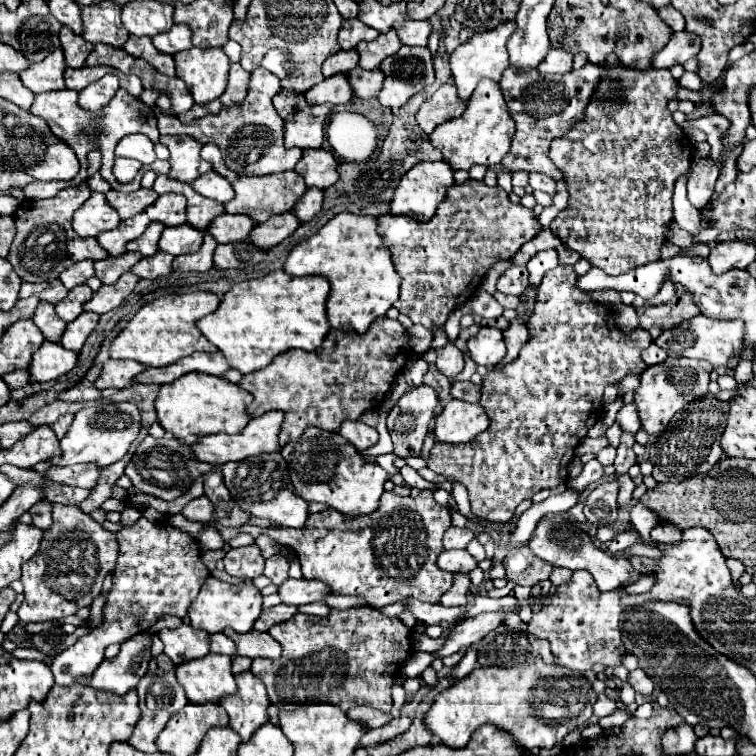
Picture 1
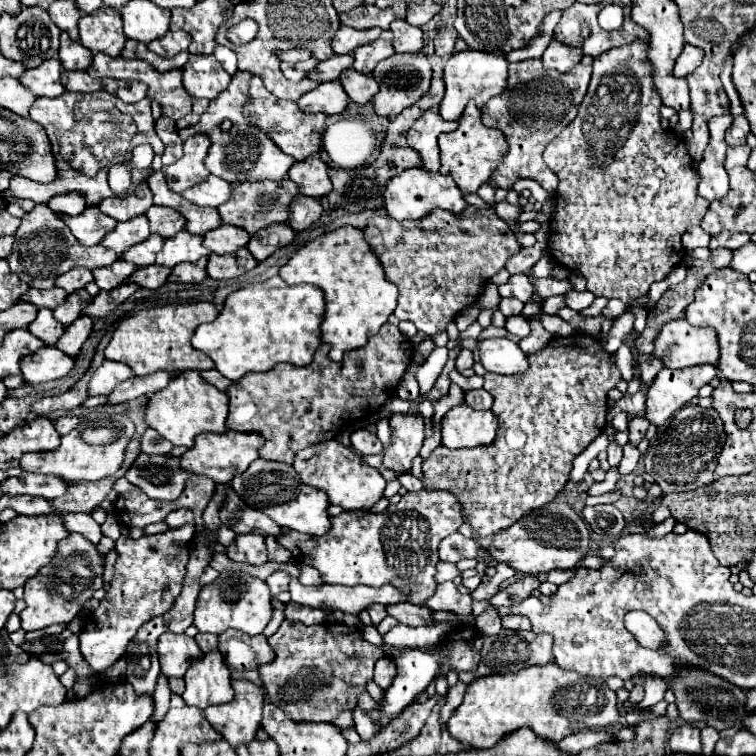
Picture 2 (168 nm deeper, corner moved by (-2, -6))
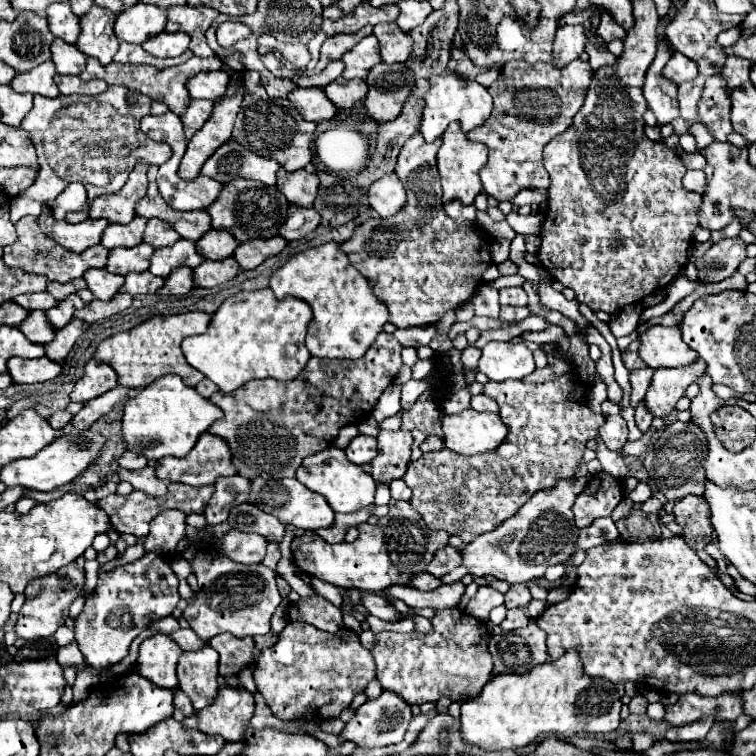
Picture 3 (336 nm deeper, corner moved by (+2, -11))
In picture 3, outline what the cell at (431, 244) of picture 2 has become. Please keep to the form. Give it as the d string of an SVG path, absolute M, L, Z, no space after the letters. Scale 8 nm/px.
M419 133L407 139L395 167L395 173L399 175L399 179L407 189L407 205L399 211L405 213L405 219L401 215L393 215L391 219L367 219L353 231L351 239L341 245L349 261L369 279L369 285L373 287L375 295L389 307L391 313L389 323L395 323L397 327L433 325L447 311L461 307L461 303L469 301L475 289L481 285L481 275L493 265L491 257L493 239L489 235L485 237L485 233L475 223L453 225L453 221L443 211L439 171L437 171L439 147L441 139L427 143Z

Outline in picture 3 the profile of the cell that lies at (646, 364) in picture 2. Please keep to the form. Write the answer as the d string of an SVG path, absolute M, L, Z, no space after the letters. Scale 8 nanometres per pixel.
M643 367L643 369L635 369L631 371L631 387L633 387L633 393L631 393L631 407L639 407L639 403L643 403L645 399L645 393L649 389L649 383L651 383L651 377L653 377L653 371L649 367Z

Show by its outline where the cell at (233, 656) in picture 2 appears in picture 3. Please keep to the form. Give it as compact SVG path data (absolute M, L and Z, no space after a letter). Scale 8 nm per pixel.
M231 633L215 635L209 645L219 653L219 675L237 675L241 669L249 667L253 659L255 641L253 637L235 637Z

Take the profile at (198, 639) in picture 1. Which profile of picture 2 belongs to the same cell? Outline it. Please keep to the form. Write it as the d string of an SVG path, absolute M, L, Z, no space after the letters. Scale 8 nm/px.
M165 632L159 636L157 654L161 662L161 674L167 678L183 678L189 666L189 658L199 658L201 650L187 634Z

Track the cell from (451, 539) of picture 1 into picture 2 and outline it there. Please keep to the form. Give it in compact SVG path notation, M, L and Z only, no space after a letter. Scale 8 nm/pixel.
M455 532L443 538L443 542L439 544L439 560L455 564L463 558L477 558L477 550L479 546L473 538L467 538L461 532Z

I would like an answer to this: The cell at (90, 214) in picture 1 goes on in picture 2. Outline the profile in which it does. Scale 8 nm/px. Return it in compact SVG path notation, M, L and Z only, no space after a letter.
M91 208L85 210L79 216L61 216L63 222L69 226L69 230L73 232L73 236L83 244L83 246L93 246L99 244L101 238L111 232L117 224L115 218L105 216L103 212L99 212L99 208Z

